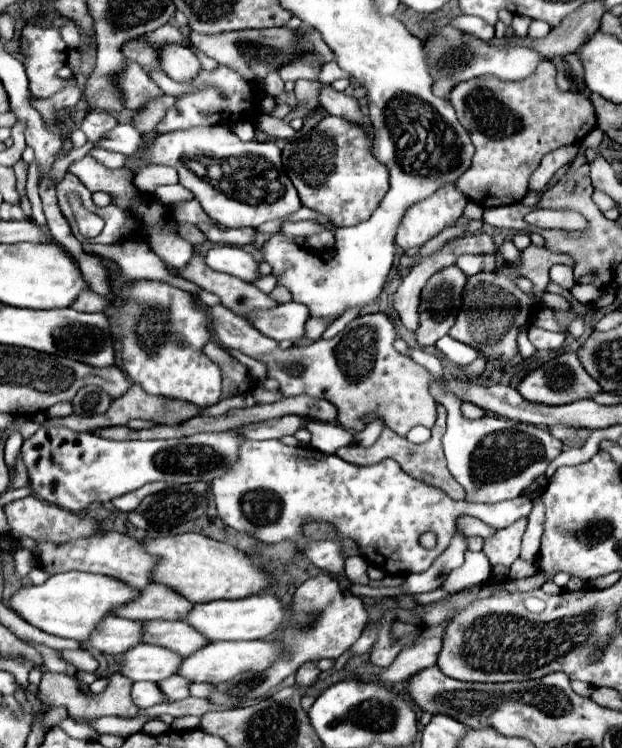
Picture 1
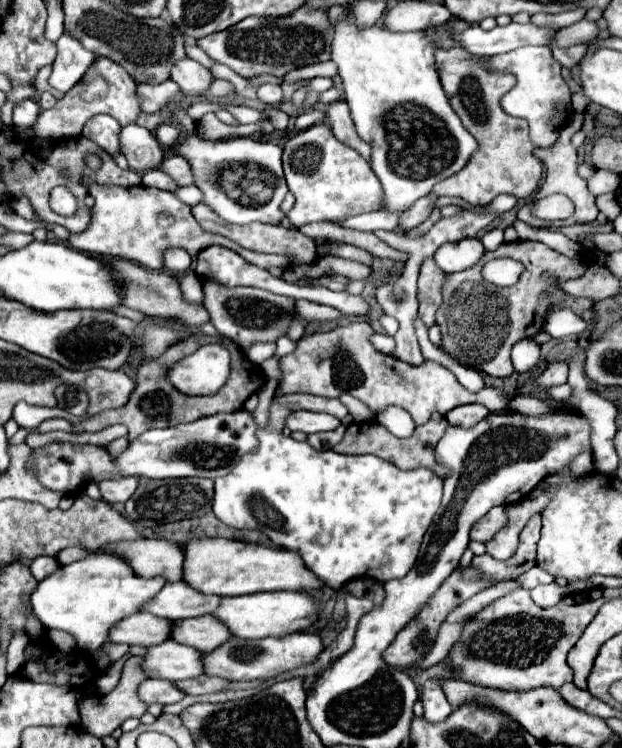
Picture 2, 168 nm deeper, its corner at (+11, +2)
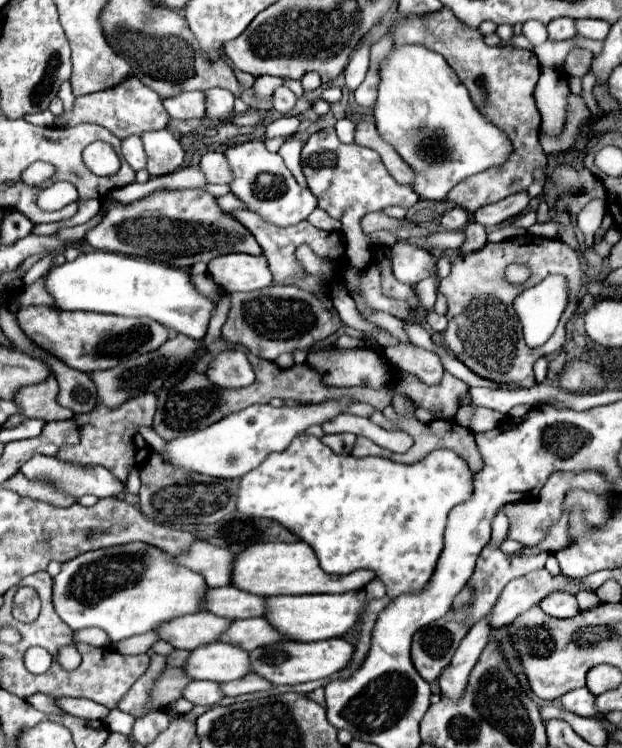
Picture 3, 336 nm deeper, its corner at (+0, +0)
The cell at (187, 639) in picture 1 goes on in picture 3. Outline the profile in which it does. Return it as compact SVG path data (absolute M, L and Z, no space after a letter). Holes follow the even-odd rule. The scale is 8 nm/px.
M249 618L249 620L235 620L231 626L219 636L219 642L227 642L241 650L253 650L259 646L267 646L271 642L285 640L283 634L273 630L267 620L263 618Z

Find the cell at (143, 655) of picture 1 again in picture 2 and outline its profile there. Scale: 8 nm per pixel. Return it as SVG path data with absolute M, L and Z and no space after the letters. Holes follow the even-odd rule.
M166 640L148 648L142 668L150 678L166 678L172 682L196 678L204 674L204 654L176 640Z

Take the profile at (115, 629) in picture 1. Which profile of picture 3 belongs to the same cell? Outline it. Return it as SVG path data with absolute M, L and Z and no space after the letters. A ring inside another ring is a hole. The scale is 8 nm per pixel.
M197 612L197 614L185 614L179 618L173 618L171 622L163 622L161 626L155 628L155 634L169 642L173 648L183 648L183 650L193 650L199 644L215 642L231 620L219 618L215 614L207 612Z

